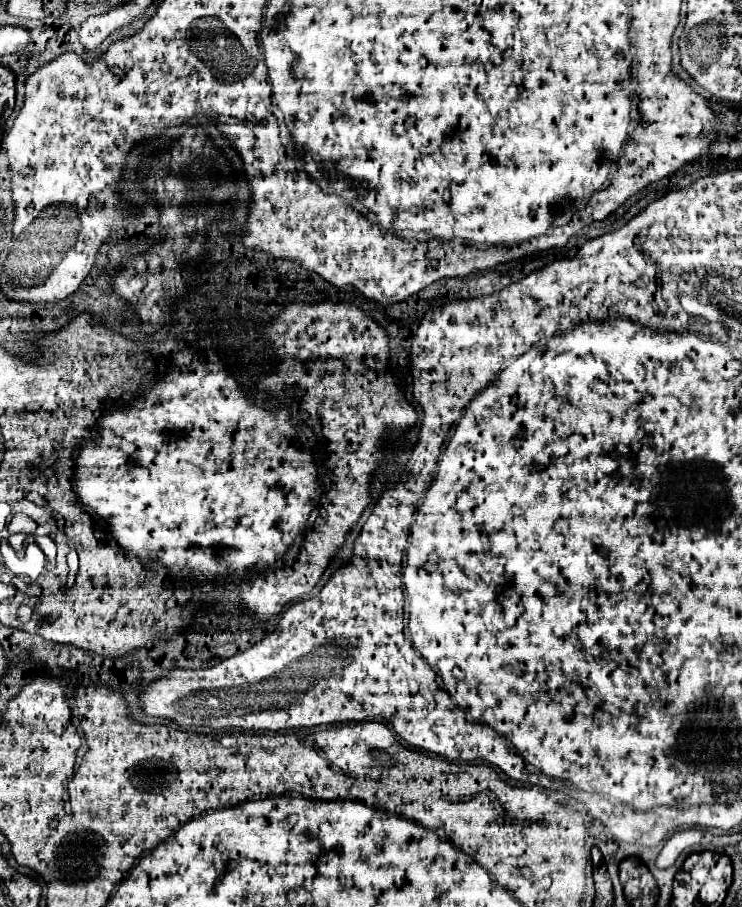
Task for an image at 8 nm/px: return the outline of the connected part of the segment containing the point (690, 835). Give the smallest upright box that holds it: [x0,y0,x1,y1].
[655,831,703,869]

